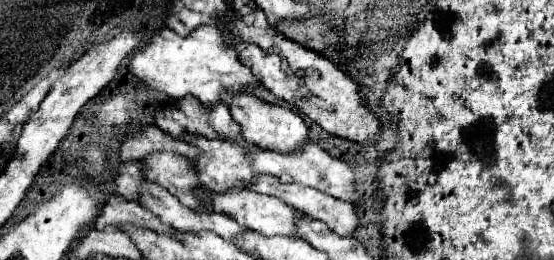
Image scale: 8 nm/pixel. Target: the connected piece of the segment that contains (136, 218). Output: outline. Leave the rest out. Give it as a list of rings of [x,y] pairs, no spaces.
[[[105,194],[101,200],[101,212],[95,218],[93,226],[97,230],[103,230],[105,226],[115,226],[115,224],[123,224],[123,222],[131,222],[135,226],[143,226],[143,228],[155,230],[159,234],[175,234],[177,232],[171,226],[165,226],[163,222],[159,222],[159,218],[155,218],[149,210],[143,210],[139,206],[139,202],[127,200],[119,194]]]

